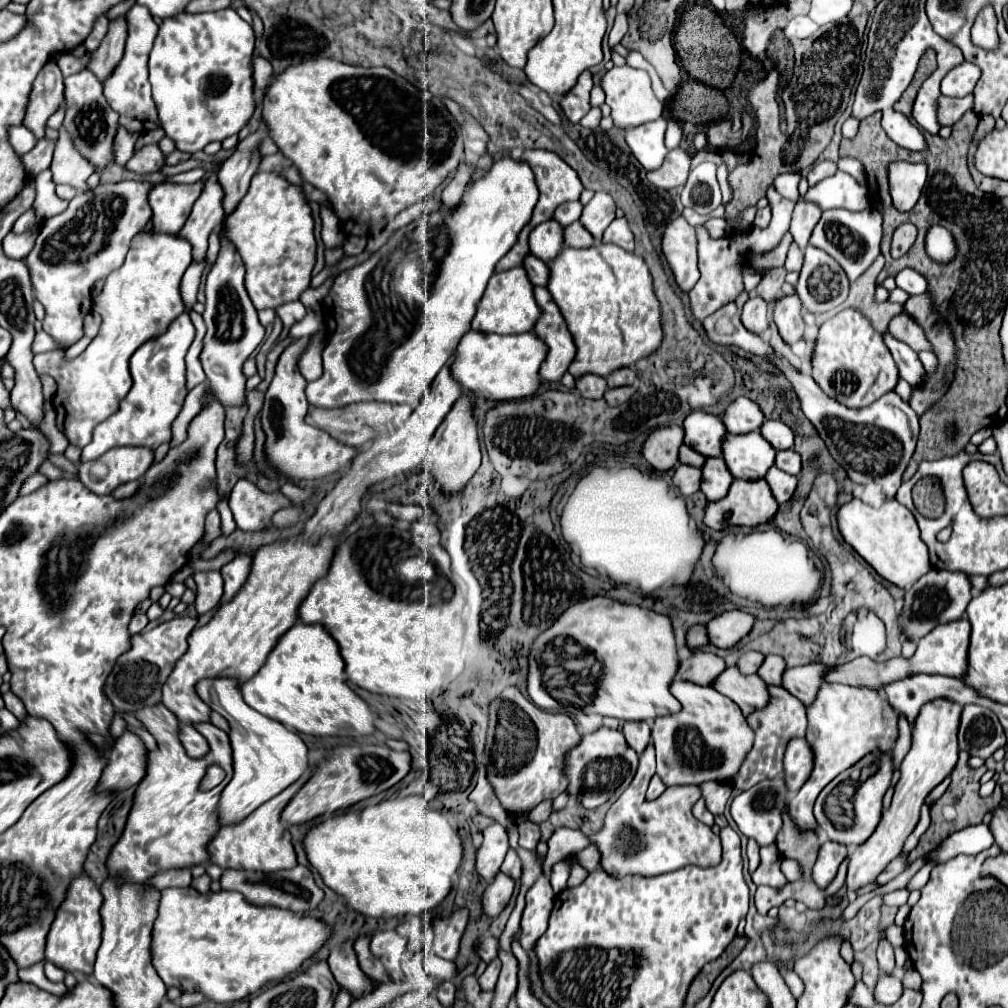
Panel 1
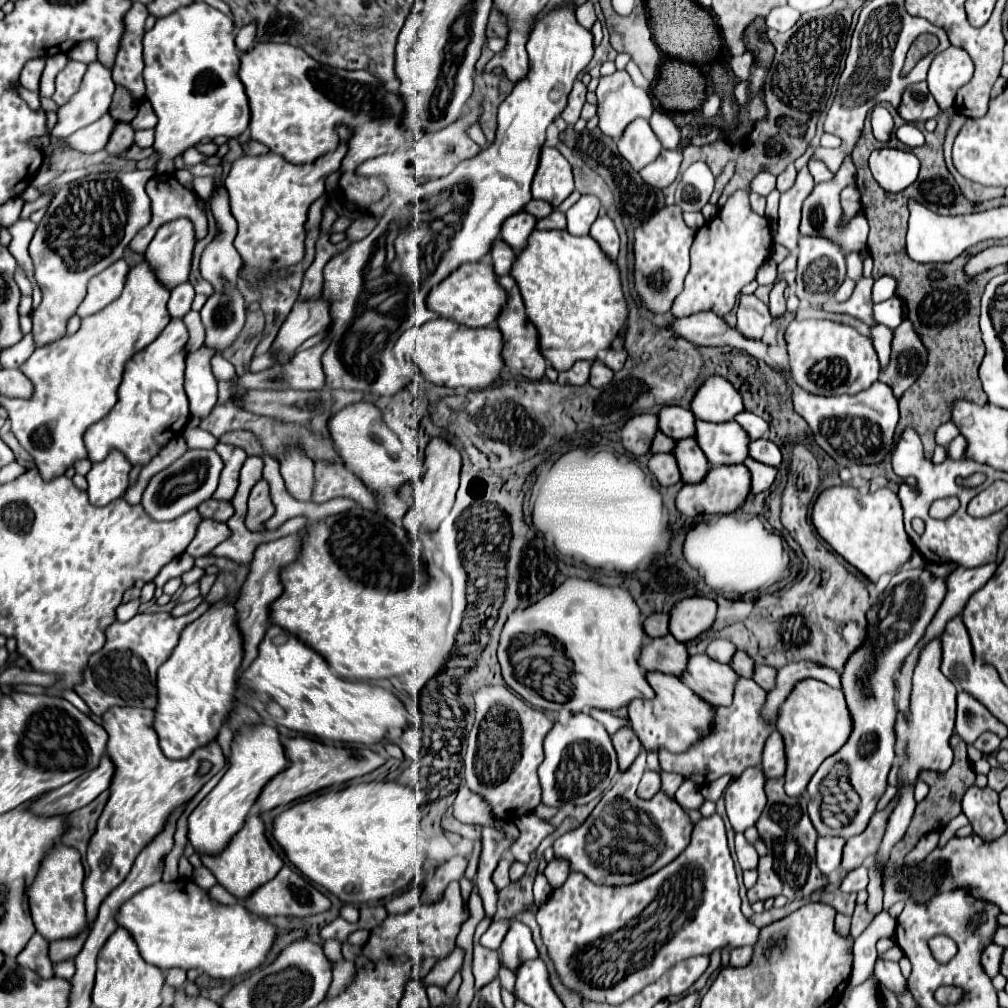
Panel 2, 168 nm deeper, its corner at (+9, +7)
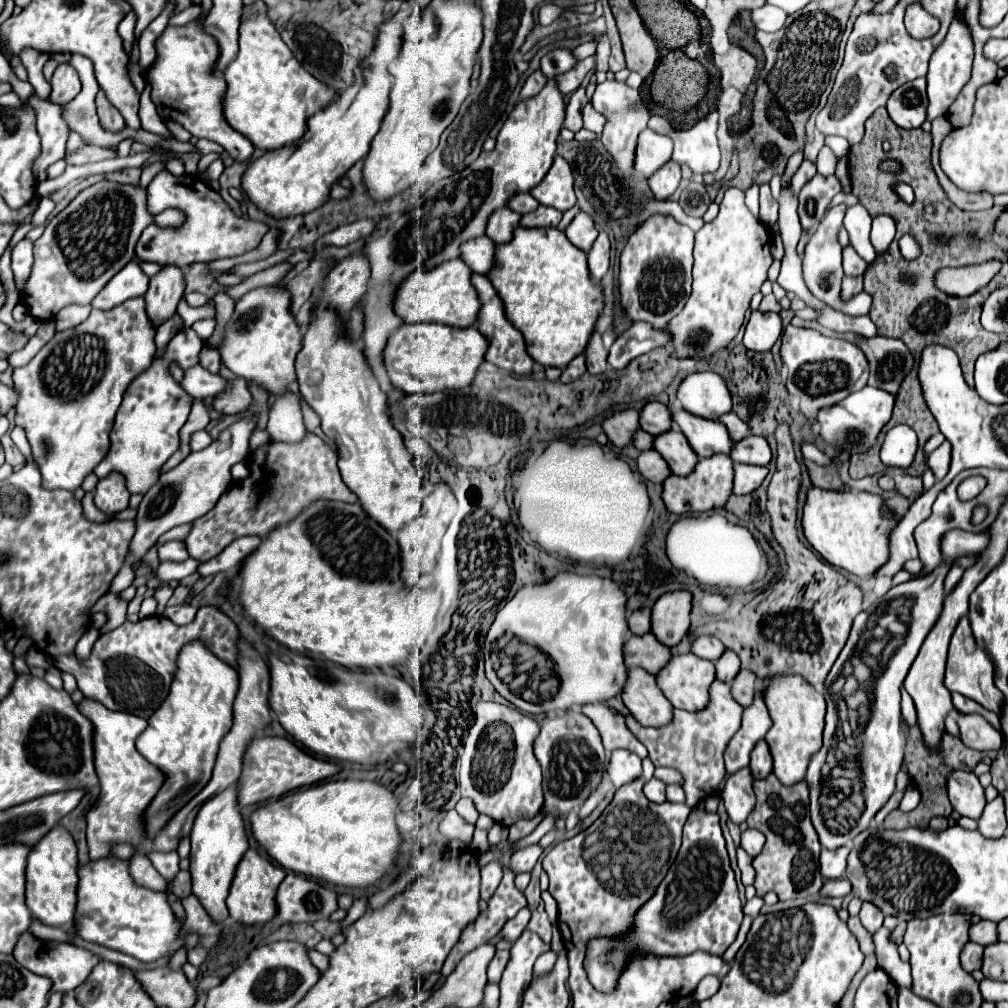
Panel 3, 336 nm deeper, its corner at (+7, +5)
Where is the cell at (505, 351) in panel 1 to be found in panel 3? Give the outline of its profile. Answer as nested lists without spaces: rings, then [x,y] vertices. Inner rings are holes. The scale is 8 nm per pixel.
[[[402,324],[384,350],[384,366],[392,384],[408,394],[430,394],[446,388],[466,388],[484,362],[488,340],[470,328],[454,328],[446,324]]]

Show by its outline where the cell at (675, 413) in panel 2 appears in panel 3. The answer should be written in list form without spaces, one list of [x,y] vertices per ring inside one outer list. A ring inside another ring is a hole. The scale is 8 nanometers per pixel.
[[[648,402],[644,406],[642,418],[640,418],[640,428],[644,432],[650,432],[652,436],[658,436],[662,432],[668,432],[672,428],[672,424],[674,424],[672,412],[662,402]]]

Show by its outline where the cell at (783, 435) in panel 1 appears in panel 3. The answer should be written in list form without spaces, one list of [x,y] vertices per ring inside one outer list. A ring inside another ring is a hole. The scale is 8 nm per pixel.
[[[728,412],[728,414],[724,414],[724,416],[720,416],[720,422],[728,428],[728,432],[730,432],[730,436],[732,436],[732,440],[742,440],[744,436],[748,436],[750,434],[750,428],[748,428],[748,424],[744,424],[744,420],[740,420],[734,412]]]

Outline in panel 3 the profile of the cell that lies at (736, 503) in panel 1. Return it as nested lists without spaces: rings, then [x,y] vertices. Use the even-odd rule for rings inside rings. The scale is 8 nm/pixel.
[[[716,454],[712,458],[702,458],[694,472],[688,476],[670,476],[664,482],[664,504],[672,514],[686,514],[686,512],[706,512],[706,510],[716,510],[724,508],[728,498],[732,496],[732,484],[734,484],[734,462],[730,456]]]

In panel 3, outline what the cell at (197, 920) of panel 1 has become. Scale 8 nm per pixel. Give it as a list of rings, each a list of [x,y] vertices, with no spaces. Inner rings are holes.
[[[106,858],[98,862],[88,862],[84,868],[78,870],[78,906],[76,906],[76,918],[74,922],[78,924],[76,934],[88,942],[120,950],[124,954],[130,954],[142,962],[156,962],[164,956],[174,956],[178,950],[194,950],[196,946],[202,946],[202,936],[198,938],[198,932],[184,932],[182,926],[184,920],[178,918],[168,902],[166,892],[154,892],[150,888],[136,886],[130,872],[128,872],[128,862],[120,858]]]

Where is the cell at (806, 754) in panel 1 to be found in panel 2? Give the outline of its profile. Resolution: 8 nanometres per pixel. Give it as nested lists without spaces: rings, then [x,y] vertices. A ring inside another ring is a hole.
[[[772,732],[766,738],[762,750],[762,772],[766,778],[784,776],[784,742],[780,742],[778,732]]]

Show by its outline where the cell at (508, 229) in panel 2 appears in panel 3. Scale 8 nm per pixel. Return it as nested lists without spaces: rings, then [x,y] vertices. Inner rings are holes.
[[[500,208],[490,216],[486,236],[492,238],[496,244],[508,244],[514,238],[514,230],[518,226],[520,226],[520,214],[512,212],[510,208]]]

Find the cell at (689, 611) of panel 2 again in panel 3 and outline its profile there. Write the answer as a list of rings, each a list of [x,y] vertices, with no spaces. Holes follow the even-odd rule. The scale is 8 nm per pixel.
[[[668,592],[652,608],[652,634],[666,646],[676,646],[690,630],[692,594]]]

